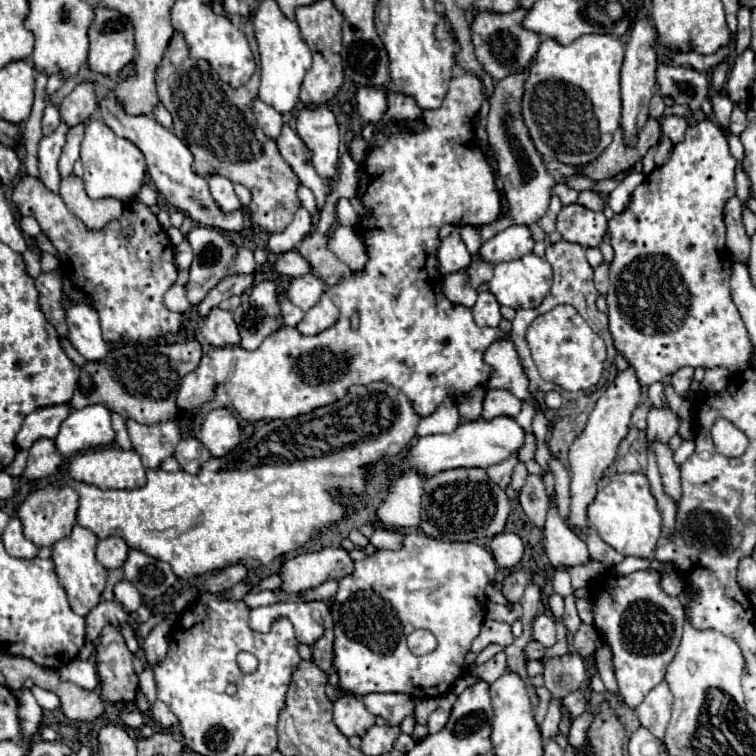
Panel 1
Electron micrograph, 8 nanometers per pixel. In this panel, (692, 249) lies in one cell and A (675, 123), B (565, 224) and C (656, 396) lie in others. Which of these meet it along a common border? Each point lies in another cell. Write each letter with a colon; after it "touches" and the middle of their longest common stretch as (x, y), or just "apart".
A: touches (684, 134)
B: touches (607, 227)
C: touches (655, 381)

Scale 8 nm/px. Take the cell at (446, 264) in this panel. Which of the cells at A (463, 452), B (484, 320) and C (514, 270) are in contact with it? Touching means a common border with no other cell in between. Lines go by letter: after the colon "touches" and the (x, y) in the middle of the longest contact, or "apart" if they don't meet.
A: apart
B: apart
C: apart

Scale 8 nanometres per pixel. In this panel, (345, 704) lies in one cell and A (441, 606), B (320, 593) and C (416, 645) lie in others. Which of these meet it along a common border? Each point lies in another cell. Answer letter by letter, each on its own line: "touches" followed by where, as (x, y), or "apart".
A: touches (352, 694)
B: apart
C: apart

